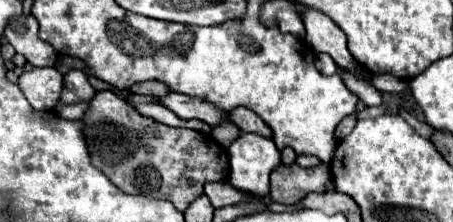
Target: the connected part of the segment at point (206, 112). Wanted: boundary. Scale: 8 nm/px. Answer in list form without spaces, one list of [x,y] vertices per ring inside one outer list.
[[[169,92],[165,96],[157,98],[159,104],[165,104],[171,112],[175,112],[181,120],[203,120],[209,126],[217,126],[223,120],[227,120],[227,114],[223,114],[221,110],[217,110],[215,106],[211,106],[209,102],[185,96],[185,94],[177,94],[177,92]]]

